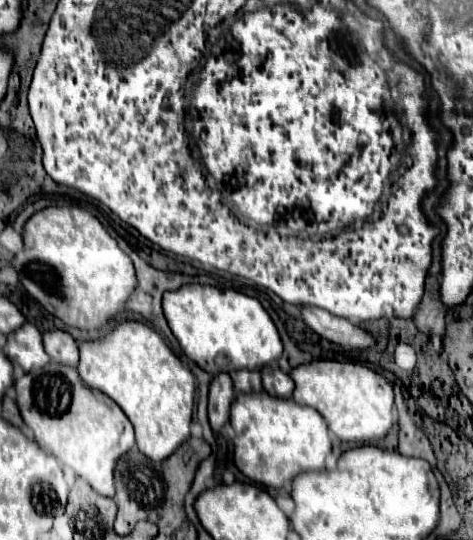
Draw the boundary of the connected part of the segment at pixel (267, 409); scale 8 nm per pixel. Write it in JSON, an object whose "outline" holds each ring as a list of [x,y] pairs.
{"outline":[[[267,392],[257,394],[239,394],[231,404],[231,428],[235,432],[233,446],[235,446],[235,466],[253,482],[281,488],[285,480],[293,480],[301,472],[311,470],[325,470],[325,458],[331,452],[331,438],[327,424],[323,422],[321,414],[315,408],[295,404],[291,398],[271,398]]]}

